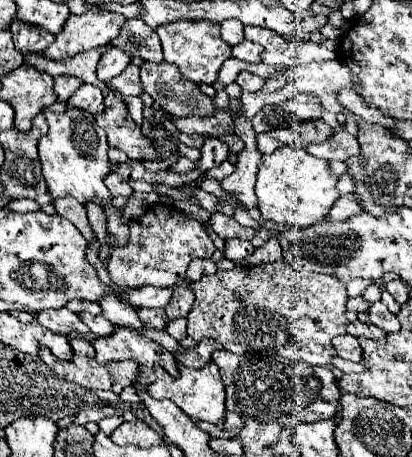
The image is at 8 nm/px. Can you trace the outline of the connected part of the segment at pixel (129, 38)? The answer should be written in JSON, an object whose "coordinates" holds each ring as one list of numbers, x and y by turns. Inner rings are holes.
{"coordinates":[[126,20,120,34,108,44,124,50,130,56,140,56,142,60,162,62,162,46,156,32,150,26,144,26,142,20]]}

